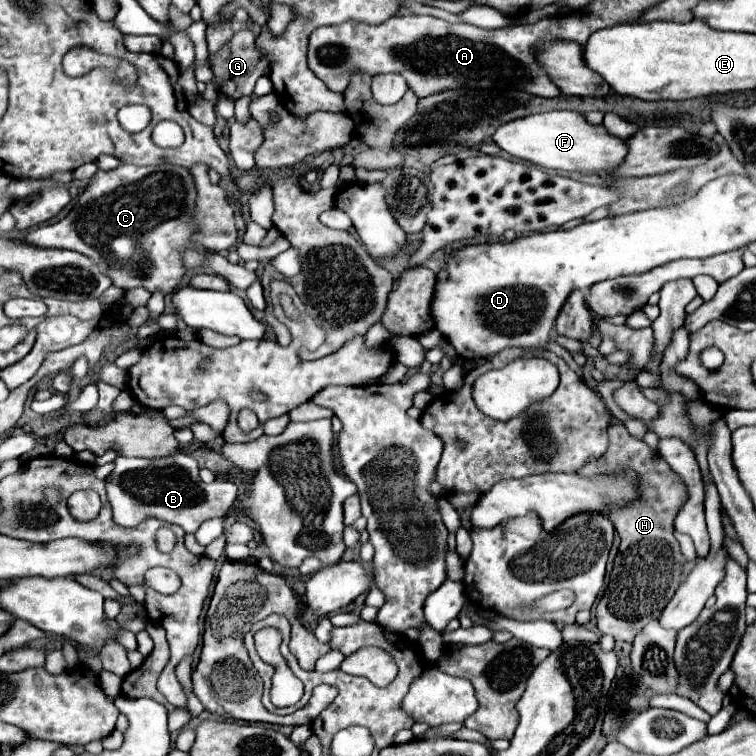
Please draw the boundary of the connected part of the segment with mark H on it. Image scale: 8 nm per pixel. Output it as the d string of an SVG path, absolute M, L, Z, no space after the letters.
M609 424L607 452L597 460L587 462L579 472L593 476L599 472L619 472L625 468L633 468L639 474L643 500L627 508L613 508L609 512L609 520L621 536L621 546L619 554L615 556L609 586L599 600L595 614L601 634L631 642L635 632L641 632L643 626L661 616L663 608L679 588L685 558L679 550L679 542L675 540L673 520L687 500L687 486L655 450L651 450L643 440L633 438L623 424Z

